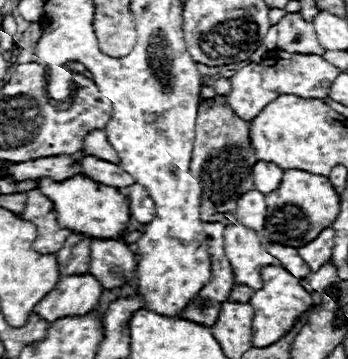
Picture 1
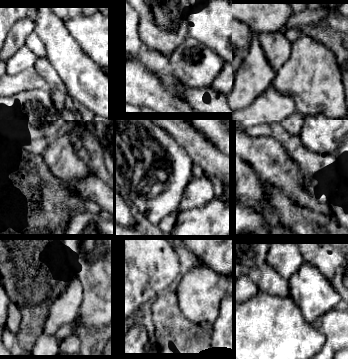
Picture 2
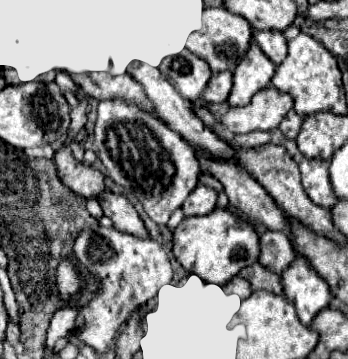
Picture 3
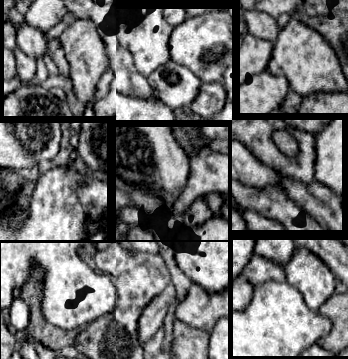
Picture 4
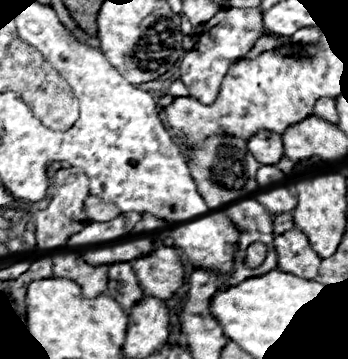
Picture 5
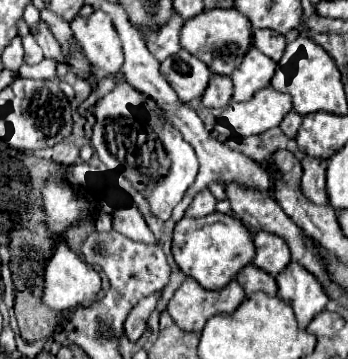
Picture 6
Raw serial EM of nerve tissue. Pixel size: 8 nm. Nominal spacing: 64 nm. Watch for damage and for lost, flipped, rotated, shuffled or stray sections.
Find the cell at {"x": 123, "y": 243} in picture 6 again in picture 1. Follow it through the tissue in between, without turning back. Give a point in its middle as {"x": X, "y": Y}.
{"x": 15, "y": 123}

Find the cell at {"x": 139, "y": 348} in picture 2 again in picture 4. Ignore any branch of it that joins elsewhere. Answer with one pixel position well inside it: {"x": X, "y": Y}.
{"x": 152, "y": 319}

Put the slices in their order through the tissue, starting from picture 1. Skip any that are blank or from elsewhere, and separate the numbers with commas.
1, 5, 4, 6, 3, 2

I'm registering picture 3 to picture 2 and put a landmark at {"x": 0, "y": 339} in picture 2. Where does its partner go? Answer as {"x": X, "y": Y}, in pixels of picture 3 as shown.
{"x": 5, "y": 343}

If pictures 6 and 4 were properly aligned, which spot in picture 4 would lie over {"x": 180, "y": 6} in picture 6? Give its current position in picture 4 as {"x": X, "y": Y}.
{"x": 162, "y": 15}

